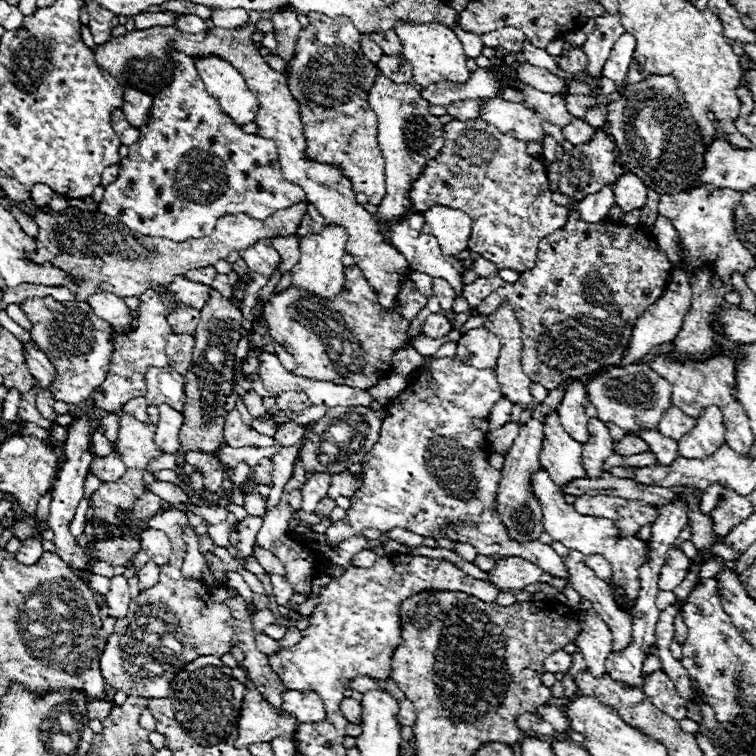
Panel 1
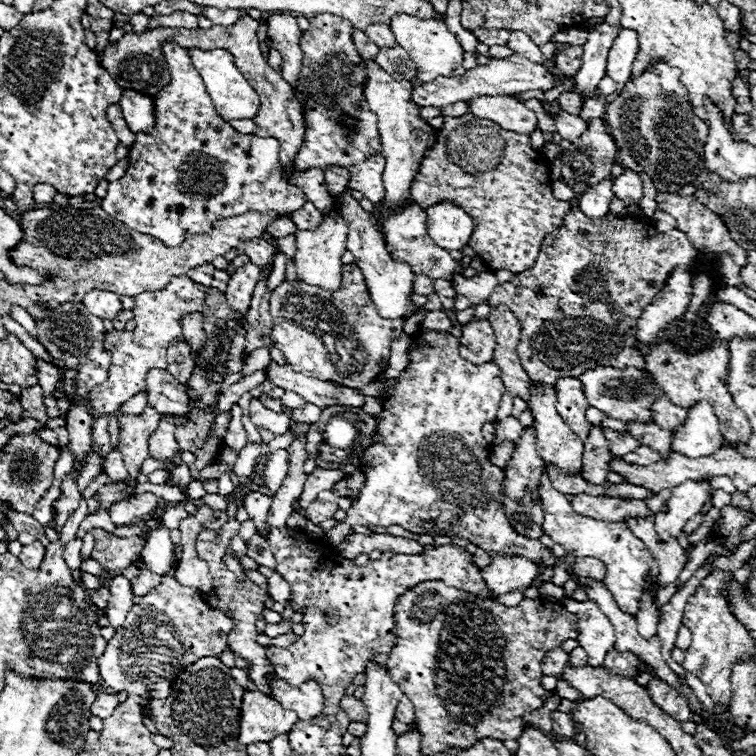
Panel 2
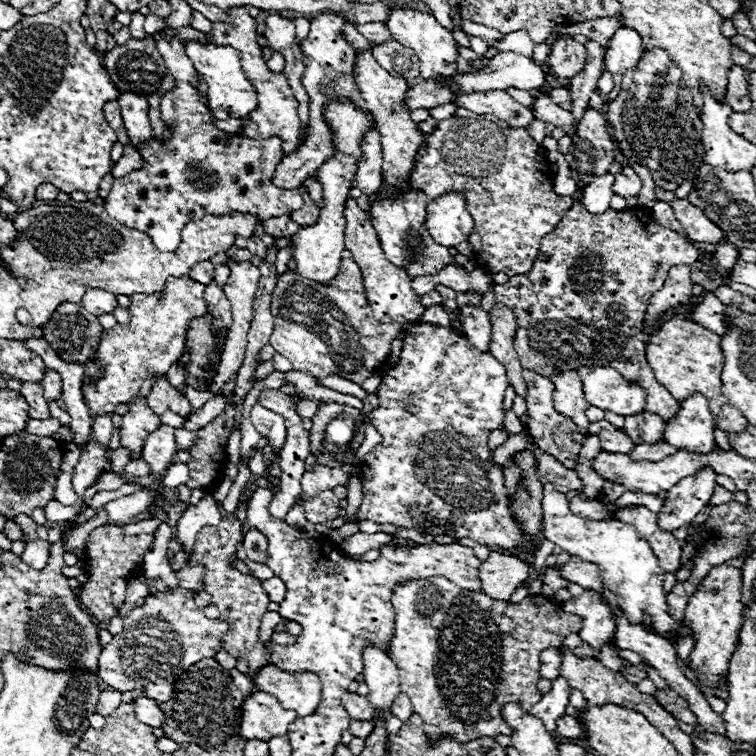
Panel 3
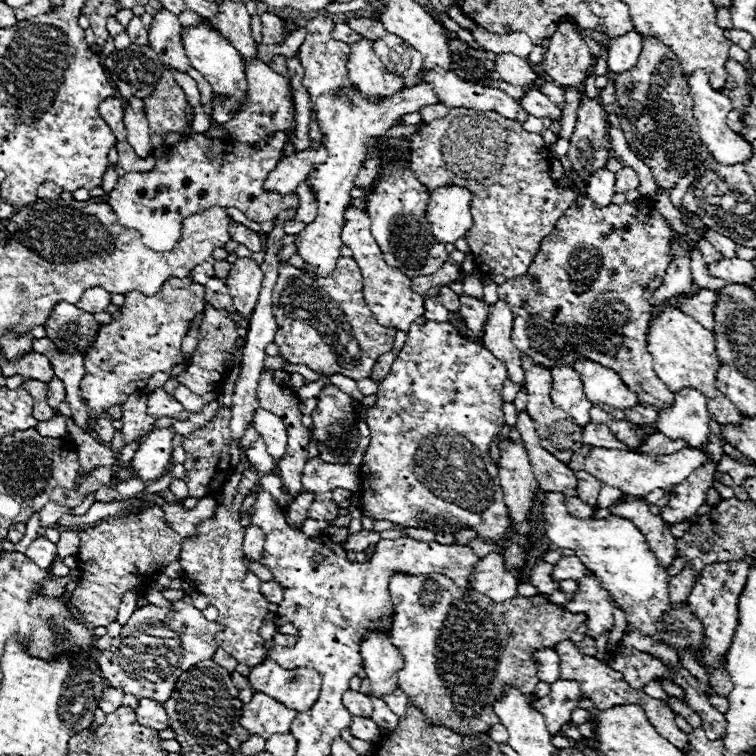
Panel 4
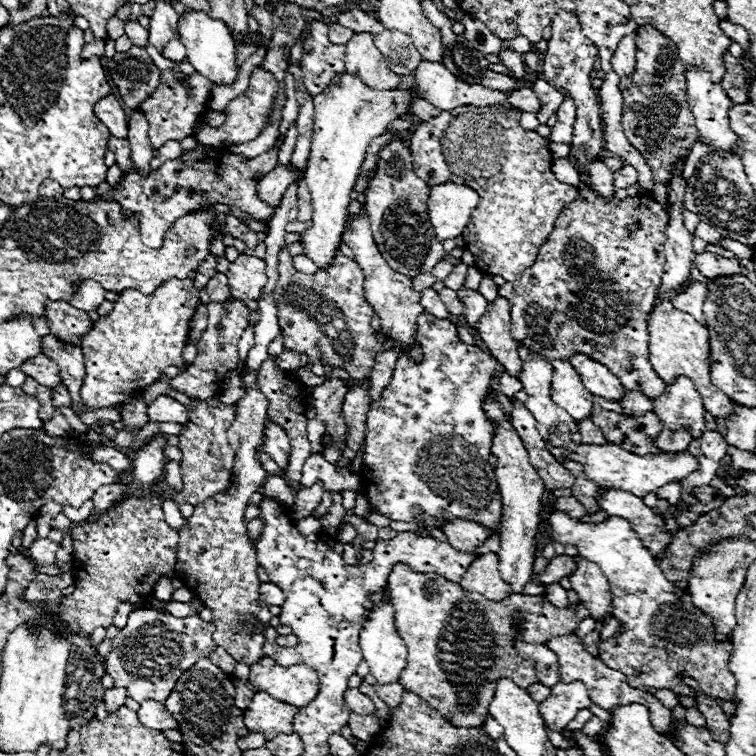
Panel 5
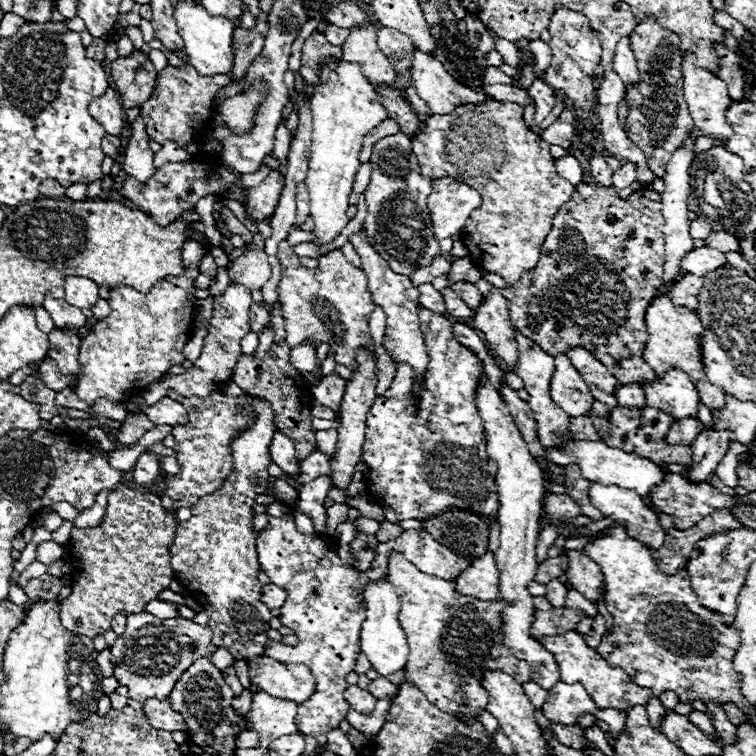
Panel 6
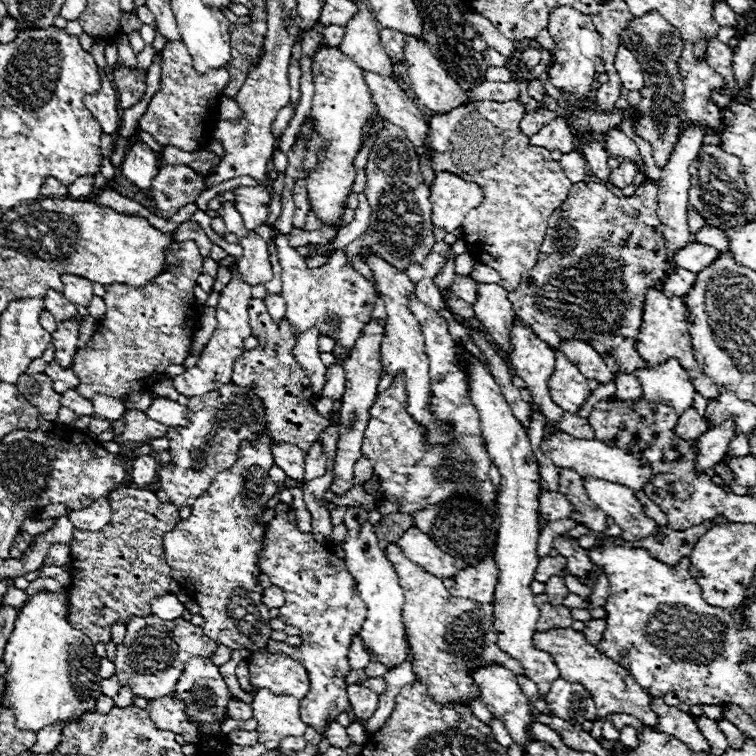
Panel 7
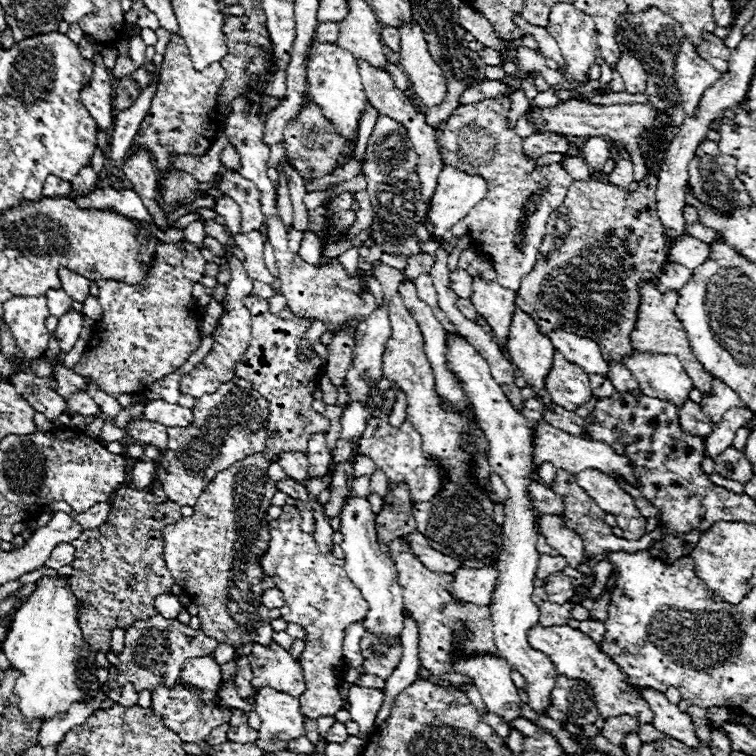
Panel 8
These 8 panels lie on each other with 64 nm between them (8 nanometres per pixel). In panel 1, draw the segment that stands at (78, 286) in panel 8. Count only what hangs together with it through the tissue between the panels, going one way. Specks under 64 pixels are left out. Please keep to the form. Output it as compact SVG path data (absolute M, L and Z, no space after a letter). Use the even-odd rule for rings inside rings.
M96 292L86 302L92 306L92 312L96 316L104 318L114 328L122 328L122 326L130 324L130 320L132 320L130 310L126 308L126 304L120 298L116 298L116 294Z

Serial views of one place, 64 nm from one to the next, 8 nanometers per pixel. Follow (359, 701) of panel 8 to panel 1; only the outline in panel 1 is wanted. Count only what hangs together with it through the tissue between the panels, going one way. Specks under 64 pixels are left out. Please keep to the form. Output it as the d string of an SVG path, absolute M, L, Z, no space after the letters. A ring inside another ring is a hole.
M344 698L344 702L340 702L340 710L342 710L342 714L346 716L348 722L352 722L352 724L362 722L362 704L358 700Z

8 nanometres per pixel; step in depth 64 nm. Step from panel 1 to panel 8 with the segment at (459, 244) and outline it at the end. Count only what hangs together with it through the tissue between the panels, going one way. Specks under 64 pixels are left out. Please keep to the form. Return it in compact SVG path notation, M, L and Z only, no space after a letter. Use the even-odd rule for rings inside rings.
M444 166L430 206L430 220L436 228L436 236L444 236L444 232L464 218L472 206L484 200L486 194L488 186L484 178Z

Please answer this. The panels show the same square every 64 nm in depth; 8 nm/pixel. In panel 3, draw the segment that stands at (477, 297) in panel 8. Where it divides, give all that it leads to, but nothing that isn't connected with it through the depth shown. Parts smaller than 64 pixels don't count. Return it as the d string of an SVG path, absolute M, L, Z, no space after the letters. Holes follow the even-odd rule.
M494 304L494 308L488 312L490 324L492 324L492 336L490 336L490 354L496 356L500 364L506 368L508 382L514 386L518 396L526 396L526 382L522 376L522 364L518 360L518 354L512 346L514 334L516 334L516 316L512 310L504 304Z

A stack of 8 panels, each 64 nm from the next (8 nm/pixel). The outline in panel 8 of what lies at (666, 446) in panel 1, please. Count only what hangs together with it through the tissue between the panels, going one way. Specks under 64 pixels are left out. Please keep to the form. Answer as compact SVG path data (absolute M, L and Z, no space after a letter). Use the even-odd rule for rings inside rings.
M610 362L608 364L608 374L606 374L606 378L614 384L614 388L616 390L630 390L630 392L634 392L634 390L638 390L638 382L634 380L634 376L622 366L622 364L618 364L618 362Z

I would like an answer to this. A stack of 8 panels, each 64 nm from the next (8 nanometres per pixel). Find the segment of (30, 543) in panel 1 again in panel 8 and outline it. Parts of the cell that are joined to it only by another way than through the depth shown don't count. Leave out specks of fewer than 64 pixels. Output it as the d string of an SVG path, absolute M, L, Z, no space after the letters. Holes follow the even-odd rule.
M64 542L64 544L56 546L56 550L52 550L52 554L50 554L50 558L48 558L48 562L44 566L58 570L58 568L70 564L74 560L74 554L76 554L76 548L72 544Z

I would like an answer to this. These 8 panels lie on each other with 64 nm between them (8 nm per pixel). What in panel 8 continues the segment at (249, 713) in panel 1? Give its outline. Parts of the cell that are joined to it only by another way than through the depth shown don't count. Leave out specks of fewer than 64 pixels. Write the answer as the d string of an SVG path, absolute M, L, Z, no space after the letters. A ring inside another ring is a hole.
M264 688L254 694L254 710L260 718L260 728L258 728L258 740L256 746L260 746L264 752L284 752L288 750L288 742L304 736L304 716L300 714L300 702L296 696L280 694L272 688Z

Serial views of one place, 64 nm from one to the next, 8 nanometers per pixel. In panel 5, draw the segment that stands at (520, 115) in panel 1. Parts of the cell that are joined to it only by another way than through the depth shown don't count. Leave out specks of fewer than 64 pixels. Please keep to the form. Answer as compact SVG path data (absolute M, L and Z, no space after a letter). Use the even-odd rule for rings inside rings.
M420 60L420 66L414 74L416 88L424 94L424 100L428 100L438 110L454 110L458 106L502 106L510 108L504 94L498 90L488 90L482 84L466 84L452 76L446 66L440 62L428 62Z

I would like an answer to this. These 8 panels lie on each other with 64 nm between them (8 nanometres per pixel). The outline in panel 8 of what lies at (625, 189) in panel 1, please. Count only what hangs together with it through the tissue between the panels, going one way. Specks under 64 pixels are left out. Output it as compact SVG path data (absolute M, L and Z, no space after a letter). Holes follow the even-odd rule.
M616 160L616 166L614 170L608 174L608 182L614 184L614 186L620 186L620 188L628 188L630 182L634 182L634 168L632 168L632 162L630 160Z

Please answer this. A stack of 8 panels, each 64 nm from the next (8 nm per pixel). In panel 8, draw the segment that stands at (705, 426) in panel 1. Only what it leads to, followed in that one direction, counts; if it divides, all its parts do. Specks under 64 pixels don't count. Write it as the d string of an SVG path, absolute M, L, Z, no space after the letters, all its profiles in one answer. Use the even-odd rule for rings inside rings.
M634 350L632 356L622 358L622 364L632 372L646 396L668 400L674 406L682 406L688 398L692 380L684 372L680 358Z

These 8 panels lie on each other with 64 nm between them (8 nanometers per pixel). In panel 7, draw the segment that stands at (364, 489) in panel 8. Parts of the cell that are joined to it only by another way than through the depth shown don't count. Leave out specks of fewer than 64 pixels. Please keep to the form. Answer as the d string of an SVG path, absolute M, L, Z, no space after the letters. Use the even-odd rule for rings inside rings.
M360 484L360 486L354 486L352 490L348 490L348 494L344 494L344 496L334 496L330 490L325 492L324 501L327 502L336 502L338 506L356 506L356 504L362 504L364 508L374 508L374 504L376 504L376 500L374 500L374 496L370 496L366 490L364 490L364 486Z

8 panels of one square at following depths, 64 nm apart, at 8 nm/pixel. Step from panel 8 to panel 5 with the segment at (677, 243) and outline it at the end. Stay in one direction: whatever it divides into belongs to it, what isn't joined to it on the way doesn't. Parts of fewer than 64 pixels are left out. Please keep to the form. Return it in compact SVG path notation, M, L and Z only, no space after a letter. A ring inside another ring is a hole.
M700 252L694 256L690 262L690 268L698 268L702 276L706 278L716 278L716 276L732 276L732 274L742 274L742 268L736 260L728 260L718 254L710 252Z

